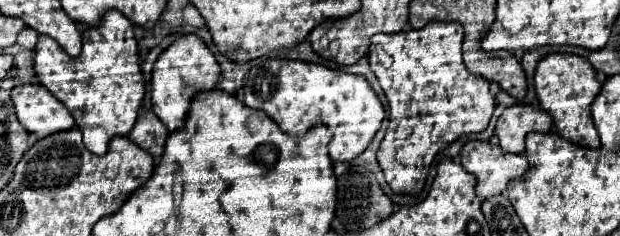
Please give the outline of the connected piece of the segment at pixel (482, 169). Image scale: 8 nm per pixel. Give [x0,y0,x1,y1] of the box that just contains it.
[460,149,528,199]

